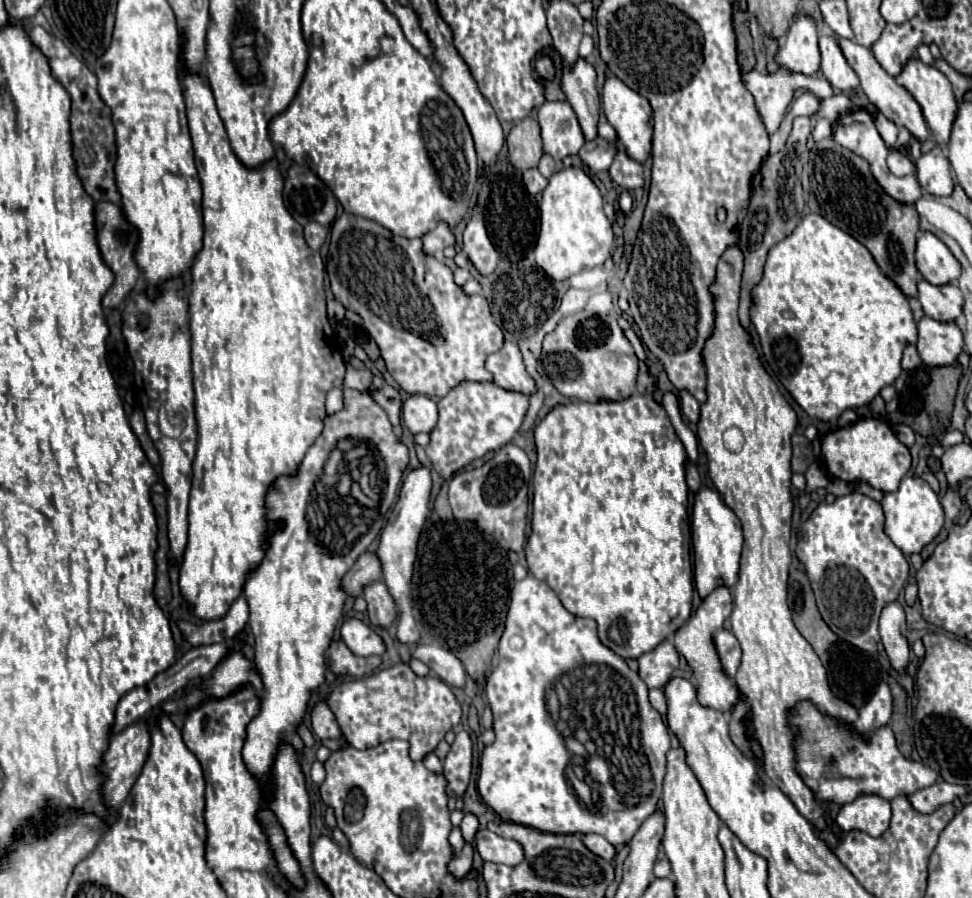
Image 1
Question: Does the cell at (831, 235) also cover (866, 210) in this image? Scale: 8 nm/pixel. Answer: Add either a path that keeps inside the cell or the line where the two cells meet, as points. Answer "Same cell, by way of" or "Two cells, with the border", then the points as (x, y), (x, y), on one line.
Two cells, with the border (808, 211), (820, 214), (820, 216), (826, 218), (834, 226), (838, 226), (844, 232), (851, 234), (858, 242), (861, 242), (870, 250), (880, 268)

